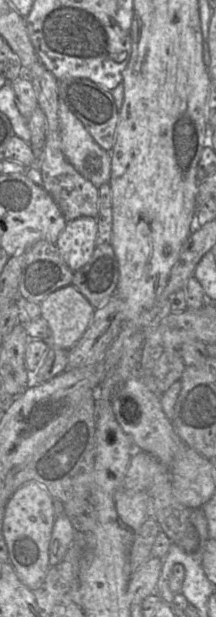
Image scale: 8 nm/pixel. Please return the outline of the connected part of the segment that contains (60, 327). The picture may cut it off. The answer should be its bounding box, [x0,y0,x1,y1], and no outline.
[40,284,95,351]

